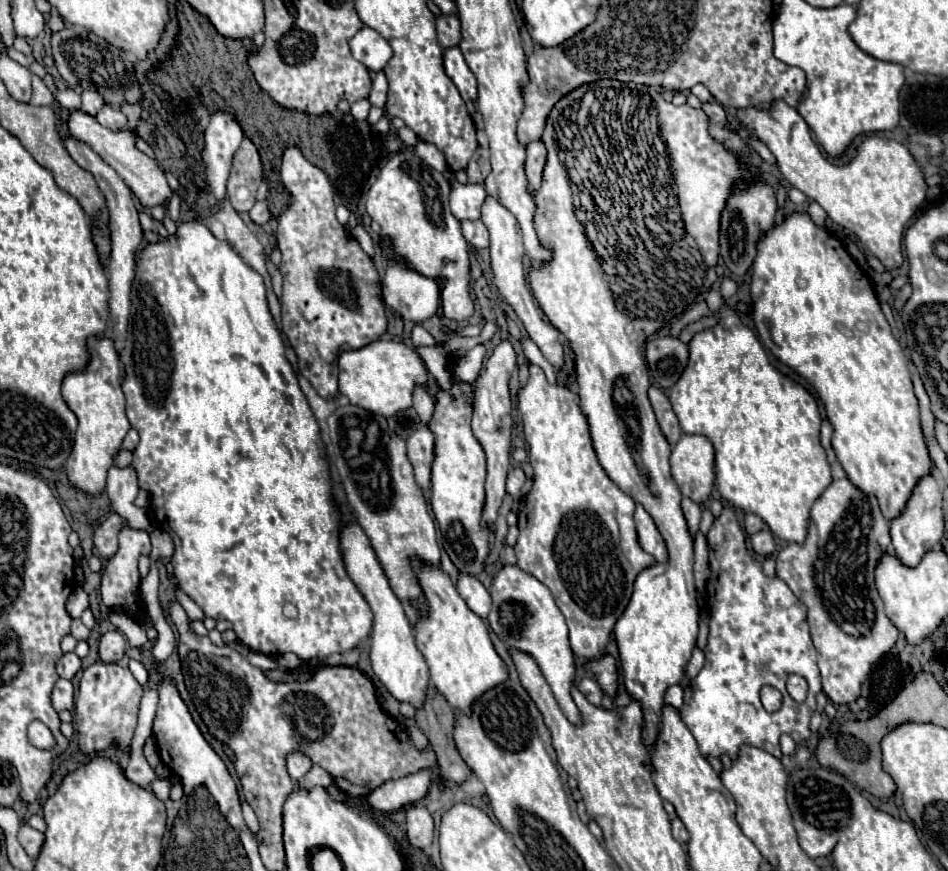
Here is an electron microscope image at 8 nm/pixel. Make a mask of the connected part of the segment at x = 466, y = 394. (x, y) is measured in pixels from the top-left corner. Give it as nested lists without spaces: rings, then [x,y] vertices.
[[[453,381],[451,391],[441,391],[435,403],[435,415],[431,419],[431,431],[435,433],[435,463],[431,477],[431,507],[443,535],[443,549],[451,557],[453,565],[467,575],[479,577],[489,557],[491,531],[481,523],[485,505],[485,453],[471,431],[473,413],[473,385],[457,385]]]

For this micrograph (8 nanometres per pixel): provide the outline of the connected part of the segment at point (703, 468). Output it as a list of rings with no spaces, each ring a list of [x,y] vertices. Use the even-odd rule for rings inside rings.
[[[683,435],[671,451],[671,473],[679,491],[695,503],[707,503],[715,485],[715,449],[703,435]]]

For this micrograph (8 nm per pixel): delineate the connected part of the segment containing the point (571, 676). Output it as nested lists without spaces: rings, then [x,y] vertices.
[[[505,565],[491,585],[491,597],[493,597],[493,609],[489,613],[491,629],[509,649],[527,653],[537,661],[565,717],[573,725],[581,725],[583,723],[581,713],[571,697],[571,687],[575,683],[577,667],[569,643],[569,629],[563,613],[555,605],[551,591],[543,583],[539,583],[533,575],[521,571],[519,567]]]

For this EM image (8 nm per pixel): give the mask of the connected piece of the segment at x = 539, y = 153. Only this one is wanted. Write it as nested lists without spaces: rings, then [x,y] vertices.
[[[541,139],[527,143],[525,171],[527,171],[527,179],[529,179],[533,191],[537,191],[537,187],[541,185],[541,175],[543,175],[545,163],[547,163],[547,149],[545,149],[545,143],[543,143]]]

